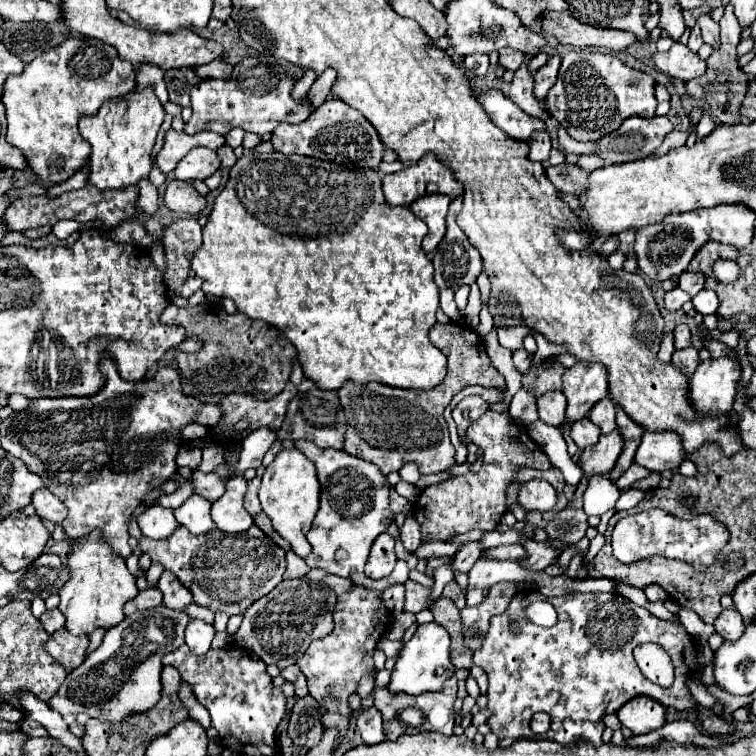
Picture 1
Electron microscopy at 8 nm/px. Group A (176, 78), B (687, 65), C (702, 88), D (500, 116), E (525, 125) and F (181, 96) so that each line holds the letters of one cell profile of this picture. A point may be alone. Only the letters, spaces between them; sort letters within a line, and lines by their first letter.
A F
B
C
D E

